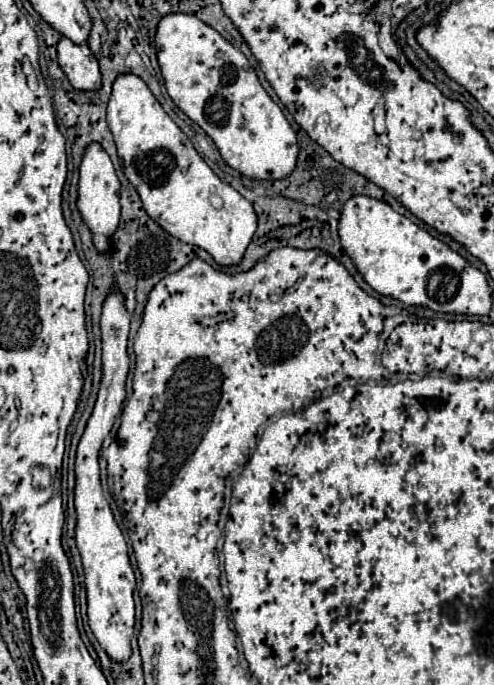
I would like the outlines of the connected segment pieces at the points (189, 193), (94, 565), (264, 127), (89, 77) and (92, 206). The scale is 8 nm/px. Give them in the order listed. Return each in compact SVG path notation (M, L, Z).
M138 75L116 77L106 119L124 173L136 187L146 213L176 239L206 249L216 263L238 265L256 231L252 203L208 167Z
M110 291L102 303L102 381L100 391L96 397L94 411L86 423L86 429L80 437L78 451L76 451L76 487L74 487L74 507L78 515L76 523L76 545L80 549L82 565L84 565L84 583L88 595L88 625L98 639L100 647L108 653L108 657L116 663L124 663L130 659L130 639L134 633L134 587L136 577L130 567L126 539L114 521L112 509L102 495L100 485L100 471L98 471L98 451L102 447L104 437L110 433L122 403L126 399L126 375L128 375L128 341L130 329L130 313L124 305L124 295L120 291Z
M186 13L164 15L158 23L154 41L168 95L194 123L198 123L208 133L208 137L212 137L222 159L230 167L254 179L284 179L292 173L298 159L296 133L286 121L282 109L270 99L266 89L260 85L256 71L250 67L248 59L240 49L228 43L210 25Z
M60 37L58 63L74 89L82 89L82 91L100 89L102 79L98 71L98 61L94 59L94 53L88 49L86 43L76 45L70 39Z
M90 143L82 155L76 207L80 211L82 221L88 225L88 229L92 233L92 241L94 241L94 247L98 249L98 253L110 251L110 235L114 235L114 231L118 229L118 223L120 223L118 191L120 191L120 179L116 177L110 155L106 155L106 151L100 143Z

